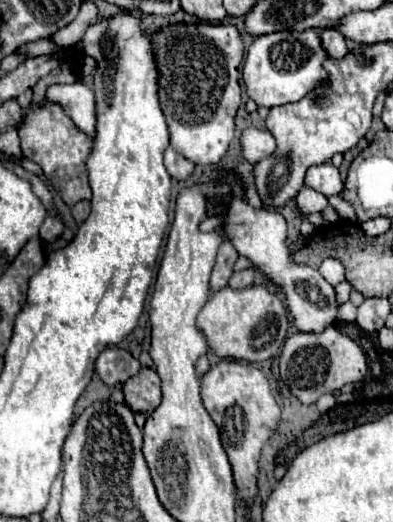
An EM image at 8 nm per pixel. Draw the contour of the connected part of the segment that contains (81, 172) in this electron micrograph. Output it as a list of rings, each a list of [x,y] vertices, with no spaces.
[[[67,56],[61,66],[57,66],[53,72],[49,72],[45,78],[41,78],[33,86],[33,104],[25,114],[25,124],[21,128],[21,152],[25,158],[33,160],[41,166],[45,176],[51,180],[53,188],[61,194],[67,206],[73,206],[75,202],[83,198],[91,198],[91,188],[87,182],[87,168],[85,160],[91,152],[91,138],[79,130],[71,118],[63,112],[59,104],[45,102],[45,90],[51,84],[63,84],[63,82],[75,82],[75,56]]]

